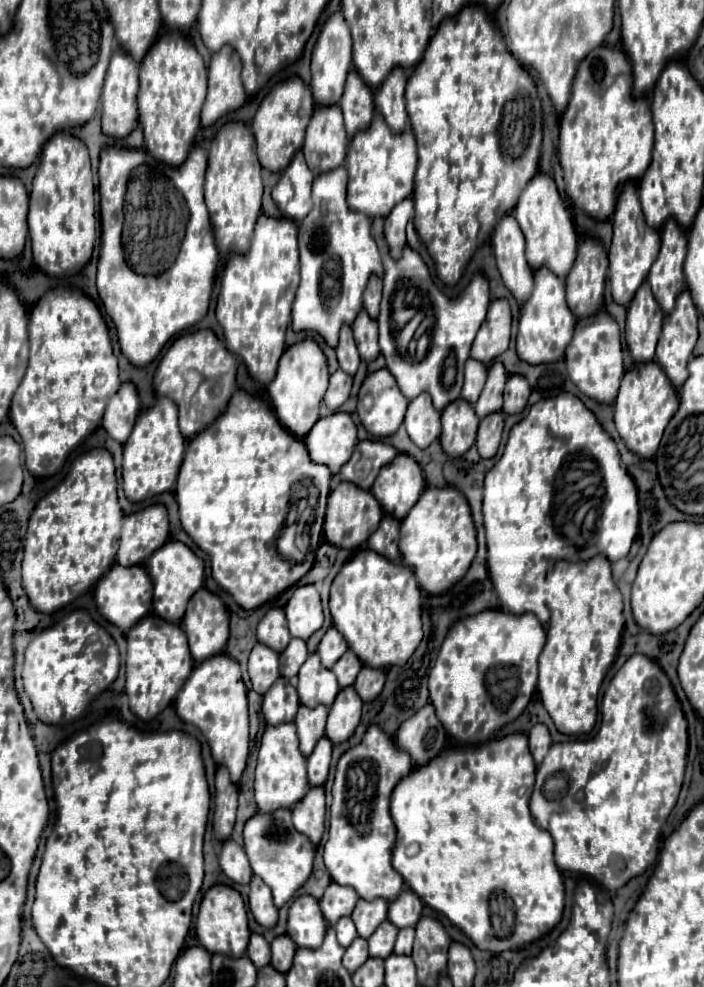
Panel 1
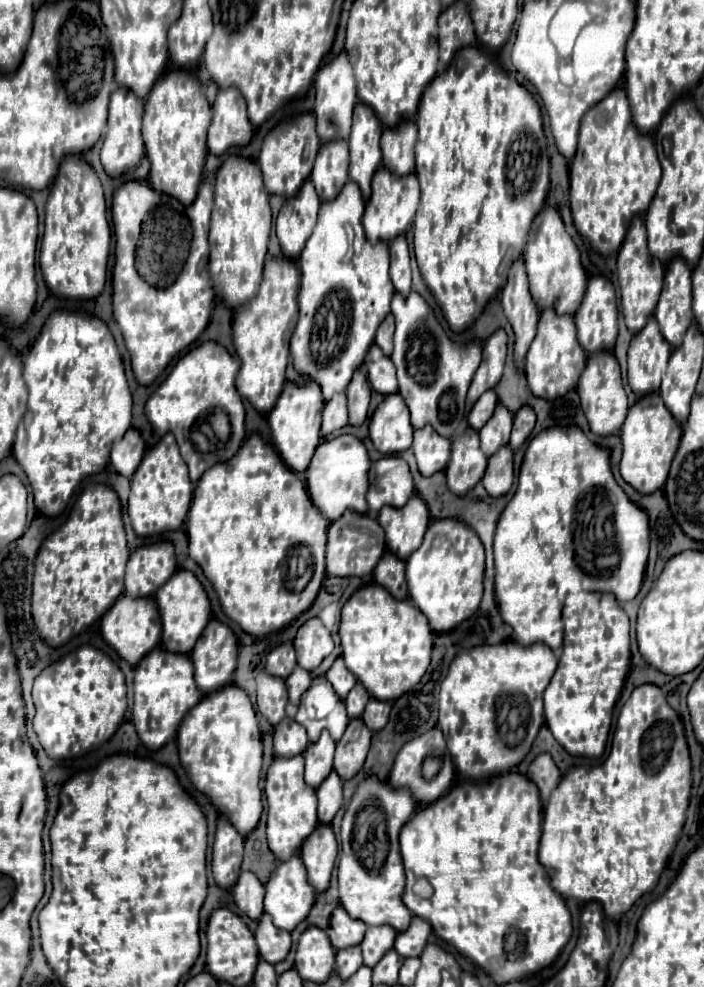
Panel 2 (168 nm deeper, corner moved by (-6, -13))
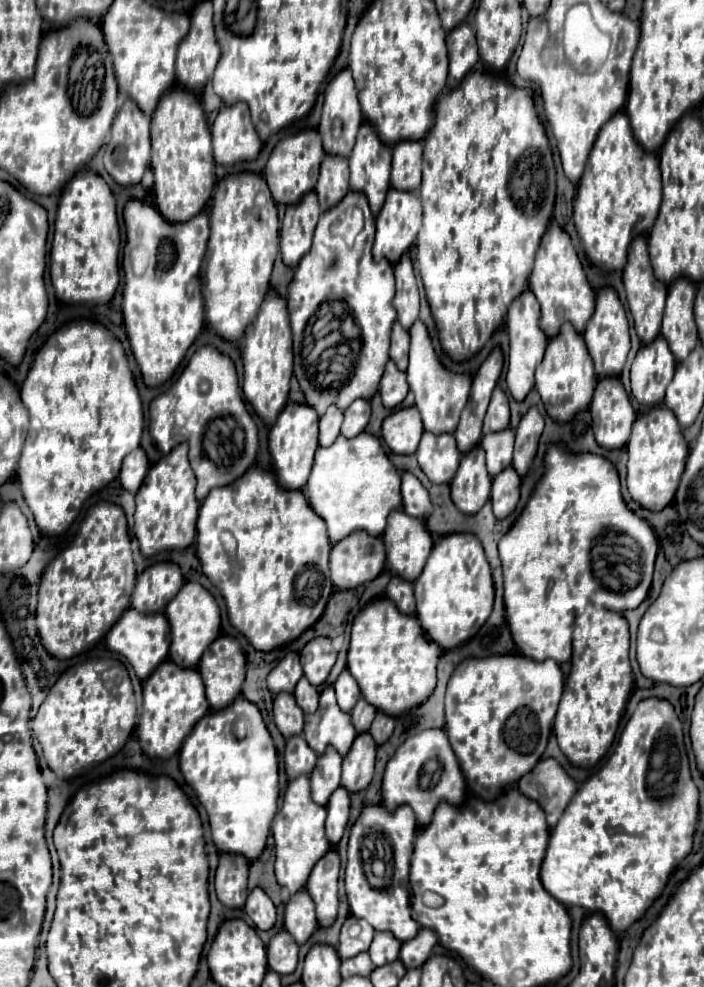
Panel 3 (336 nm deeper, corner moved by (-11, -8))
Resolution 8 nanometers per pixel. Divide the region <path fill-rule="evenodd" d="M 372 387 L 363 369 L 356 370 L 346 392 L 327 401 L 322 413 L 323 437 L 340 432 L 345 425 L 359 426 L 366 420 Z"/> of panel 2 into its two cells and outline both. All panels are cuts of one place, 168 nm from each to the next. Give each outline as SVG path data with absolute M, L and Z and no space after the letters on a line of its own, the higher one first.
M363 369L356 370L348 384L348 424L359 426L366 420L372 387Z
M346 392L336 394L327 401L322 413L321 433L323 437L340 432L348 425L348 399Z

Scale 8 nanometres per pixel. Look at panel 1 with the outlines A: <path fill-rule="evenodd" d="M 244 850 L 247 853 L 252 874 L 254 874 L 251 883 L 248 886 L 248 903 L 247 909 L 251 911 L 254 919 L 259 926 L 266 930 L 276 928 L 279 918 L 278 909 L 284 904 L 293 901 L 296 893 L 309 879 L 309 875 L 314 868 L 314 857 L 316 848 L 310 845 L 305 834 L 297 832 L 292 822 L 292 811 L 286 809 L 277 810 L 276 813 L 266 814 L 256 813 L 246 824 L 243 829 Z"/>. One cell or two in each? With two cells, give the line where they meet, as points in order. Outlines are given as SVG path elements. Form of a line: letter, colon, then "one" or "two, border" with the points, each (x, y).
A: two, border (254, 876), (256, 875), (271, 891), (273, 905), (277, 909)

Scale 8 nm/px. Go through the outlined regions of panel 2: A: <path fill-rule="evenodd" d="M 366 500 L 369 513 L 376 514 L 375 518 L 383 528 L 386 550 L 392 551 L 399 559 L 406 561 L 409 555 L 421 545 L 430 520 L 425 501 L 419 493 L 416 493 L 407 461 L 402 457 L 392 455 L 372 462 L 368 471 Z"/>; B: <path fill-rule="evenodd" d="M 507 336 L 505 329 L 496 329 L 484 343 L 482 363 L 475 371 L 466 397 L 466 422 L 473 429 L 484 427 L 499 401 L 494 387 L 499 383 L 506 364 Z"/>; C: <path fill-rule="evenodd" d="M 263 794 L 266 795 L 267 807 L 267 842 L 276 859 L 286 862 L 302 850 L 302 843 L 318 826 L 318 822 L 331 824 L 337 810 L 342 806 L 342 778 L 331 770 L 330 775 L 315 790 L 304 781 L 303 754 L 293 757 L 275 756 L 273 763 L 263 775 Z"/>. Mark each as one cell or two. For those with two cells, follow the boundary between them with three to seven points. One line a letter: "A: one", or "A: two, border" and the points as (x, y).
A: two, border (415, 492), (407, 499), (403, 506), (384, 505), (375, 513)
B: two, border (493, 389), (485, 390), (472, 403), (467, 413)
C: two, border (316, 790), (317, 806), (318, 821)

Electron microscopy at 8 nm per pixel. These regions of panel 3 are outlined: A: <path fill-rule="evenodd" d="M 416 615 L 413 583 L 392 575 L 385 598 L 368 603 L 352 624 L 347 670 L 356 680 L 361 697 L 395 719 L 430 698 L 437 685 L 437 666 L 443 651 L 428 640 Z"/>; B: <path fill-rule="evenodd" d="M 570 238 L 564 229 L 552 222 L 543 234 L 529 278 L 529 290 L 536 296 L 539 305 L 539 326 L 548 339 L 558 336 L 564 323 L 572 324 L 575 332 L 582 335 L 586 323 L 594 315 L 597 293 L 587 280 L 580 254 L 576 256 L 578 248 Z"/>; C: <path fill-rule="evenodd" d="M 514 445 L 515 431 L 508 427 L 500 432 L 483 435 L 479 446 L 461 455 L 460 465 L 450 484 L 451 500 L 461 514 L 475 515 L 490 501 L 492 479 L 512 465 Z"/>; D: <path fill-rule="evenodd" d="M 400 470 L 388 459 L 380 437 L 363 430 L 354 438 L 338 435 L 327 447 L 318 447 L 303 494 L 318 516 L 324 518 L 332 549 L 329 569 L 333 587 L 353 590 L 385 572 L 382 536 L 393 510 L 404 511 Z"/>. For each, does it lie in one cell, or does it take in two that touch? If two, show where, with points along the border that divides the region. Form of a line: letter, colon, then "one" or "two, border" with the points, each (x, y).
A: two, border (385, 597), (402, 613), (415, 616)
B: one
C: two, border (479, 445), (484, 452), (484, 464), (487, 473), (492, 478)
D: two, border (380, 537), (357, 530), (352, 531), (333, 544)

